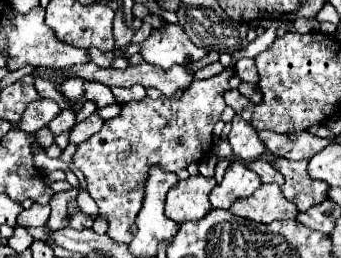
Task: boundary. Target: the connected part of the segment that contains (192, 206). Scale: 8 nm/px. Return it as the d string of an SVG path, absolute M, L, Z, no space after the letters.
M202 175L180 179L176 189L170 189L166 197L166 215L176 223L200 221L210 211L208 195L214 185L214 179Z

